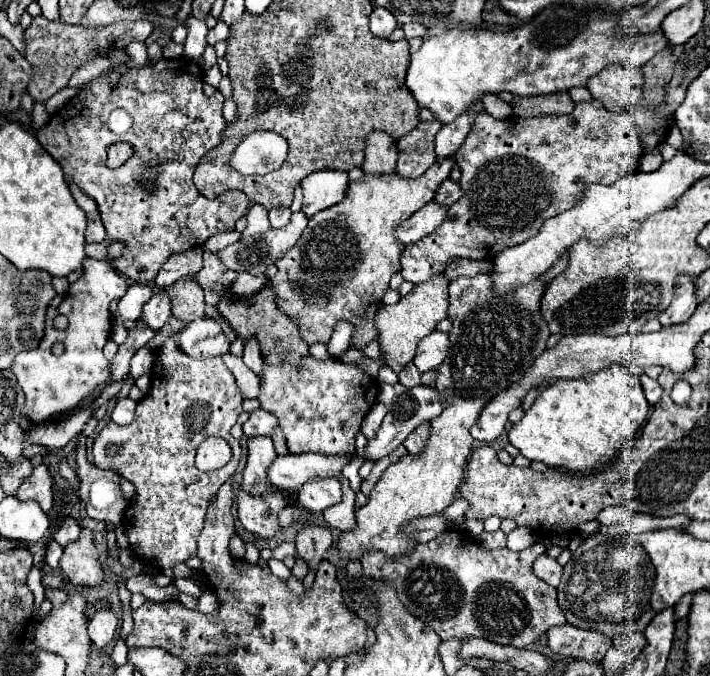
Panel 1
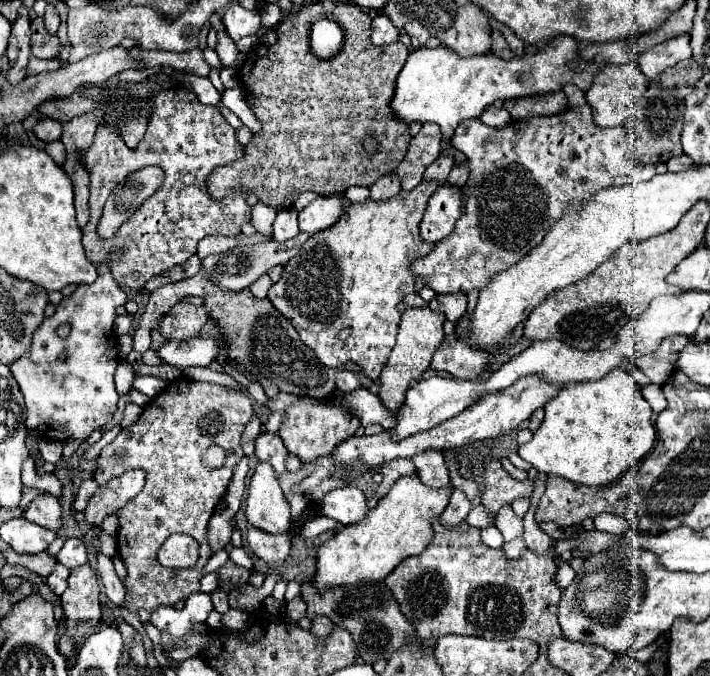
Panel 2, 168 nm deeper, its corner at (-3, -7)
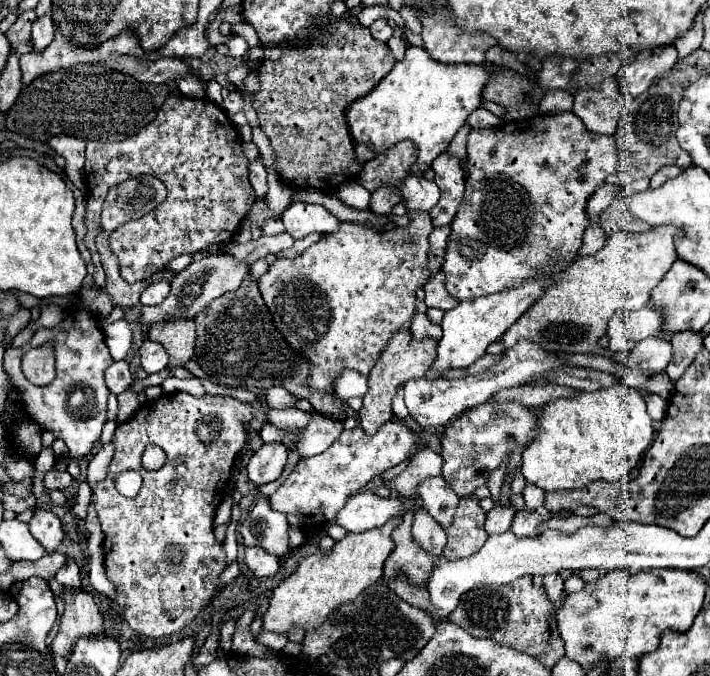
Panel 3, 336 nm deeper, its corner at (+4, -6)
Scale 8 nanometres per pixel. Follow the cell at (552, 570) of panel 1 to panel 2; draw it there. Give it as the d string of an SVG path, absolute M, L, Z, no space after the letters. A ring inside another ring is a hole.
M558 560L558 562L556 562L556 576L554 576L554 580L556 580L556 584L558 584L562 590L572 584L574 576L576 576L576 572L570 568L568 562L564 562L564 560Z

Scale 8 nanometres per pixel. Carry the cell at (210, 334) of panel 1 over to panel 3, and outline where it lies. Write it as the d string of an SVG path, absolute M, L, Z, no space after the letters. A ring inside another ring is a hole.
M145 339L141 349L139 349L139 357L141 357L141 369L145 369L149 375L151 373L159 373L169 365L169 355L163 349L163 345Z

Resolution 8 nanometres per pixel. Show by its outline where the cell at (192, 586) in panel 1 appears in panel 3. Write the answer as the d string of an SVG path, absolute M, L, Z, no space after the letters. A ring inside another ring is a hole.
M261 631L257 635L257 643L269 647L269 649L275 649L275 651L281 651L285 645L287 645L287 637L285 635L279 635L279 633L267 633L267 631Z

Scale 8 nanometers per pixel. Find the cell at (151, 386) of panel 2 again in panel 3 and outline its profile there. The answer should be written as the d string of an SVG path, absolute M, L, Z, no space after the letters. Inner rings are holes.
M117 361L113 363L107 373L105 373L105 385L111 393L119 395L123 393L129 385L131 385L131 371L129 371L129 363L127 361Z

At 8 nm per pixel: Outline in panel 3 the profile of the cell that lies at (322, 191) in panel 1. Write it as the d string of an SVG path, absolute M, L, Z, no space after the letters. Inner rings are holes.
M291 203L283 215L281 215L283 223L285 223L285 231L293 237L293 239L303 239L309 233L335 233L339 231L341 221L327 211L323 205L311 205L311 203Z

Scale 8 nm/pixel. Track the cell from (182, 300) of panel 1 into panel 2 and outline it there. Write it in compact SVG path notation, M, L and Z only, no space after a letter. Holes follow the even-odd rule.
M178 302L160 320L160 332L168 340L192 338L192 336L200 334L206 320L208 320L208 312L204 306Z

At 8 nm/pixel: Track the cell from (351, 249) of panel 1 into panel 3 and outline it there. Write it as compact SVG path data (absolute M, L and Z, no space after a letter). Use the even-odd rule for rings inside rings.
M417 211L409 215L411 225L405 229L397 227L393 231L375 231L371 227L345 221L337 233L325 235L305 253L293 259L279 257L259 279L259 291L275 327L279 333L283 333L283 339L291 345L291 349L303 353L303 357L311 361L311 377L307 379L307 387L321 393L334 394L335 379L343 369L369 375L393 333L409 329L415 315L415 293L423 289L431 277L431 271L427 269L427 251L429 233L433 229L429 213Z

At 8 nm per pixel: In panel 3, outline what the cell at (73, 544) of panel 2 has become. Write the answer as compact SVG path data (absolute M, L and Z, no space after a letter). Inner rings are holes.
M69 559L69 561L65 563L65 567L61 567L61 569L57 571L55 579L57 579L57 581L59 581L59 583L65 587L65 589L73 589L73 591L81 589L79 567L77 567L77 563L75 563L73 559Z

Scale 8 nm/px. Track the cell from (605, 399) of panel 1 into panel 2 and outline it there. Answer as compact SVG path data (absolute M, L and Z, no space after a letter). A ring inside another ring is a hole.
M614 368L606 376L582 384L570 382L544 406L546 416L528 444L518 446L520 458L530 462L538 472L562 476L574 484L604 486L624 474L632 464L640 462L654 446L656 430L652 426L652 408L644 400L638 384L624 368Z

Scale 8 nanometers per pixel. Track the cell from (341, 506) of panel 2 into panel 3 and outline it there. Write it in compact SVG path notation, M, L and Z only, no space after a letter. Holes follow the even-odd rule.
M361 491L347 499L345 507L337 513L335 523L351 533L363 533L375 527L383 527L403 509L405 501L399 497L379 497L373 491Z

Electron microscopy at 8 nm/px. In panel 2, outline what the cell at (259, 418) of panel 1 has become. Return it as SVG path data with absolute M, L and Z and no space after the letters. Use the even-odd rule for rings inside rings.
M262 432L262 434L254 440L254 444L256 444L256 456L258 456L258 460L270 462L270 464L274 466L276 474L280 476L280 474L286 470L284 458L286 458L286 454L288 454L282 438L280 438L278 434L274 434L274 432Z

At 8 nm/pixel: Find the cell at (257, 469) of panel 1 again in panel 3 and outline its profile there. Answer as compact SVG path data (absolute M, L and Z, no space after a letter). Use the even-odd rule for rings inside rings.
M257 497L257 503L249 509L241 521L239 533L245 545L263 547L267 553L283 559L289 553L289 525L285 517L271 509L265 497Z

